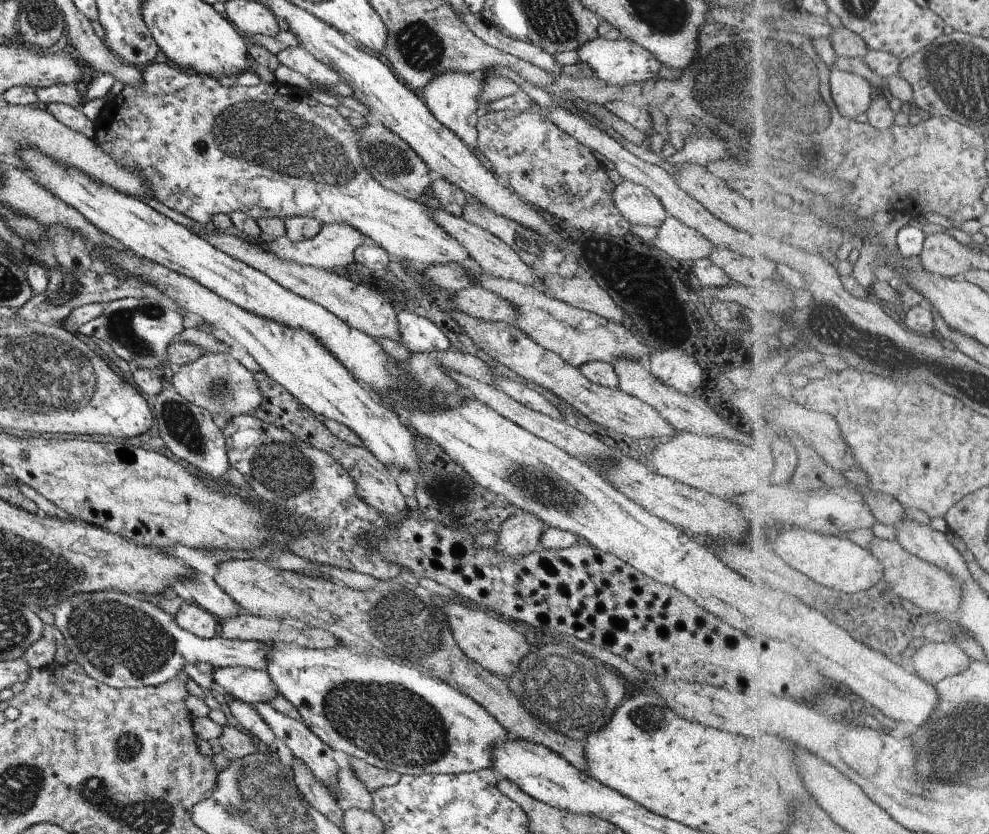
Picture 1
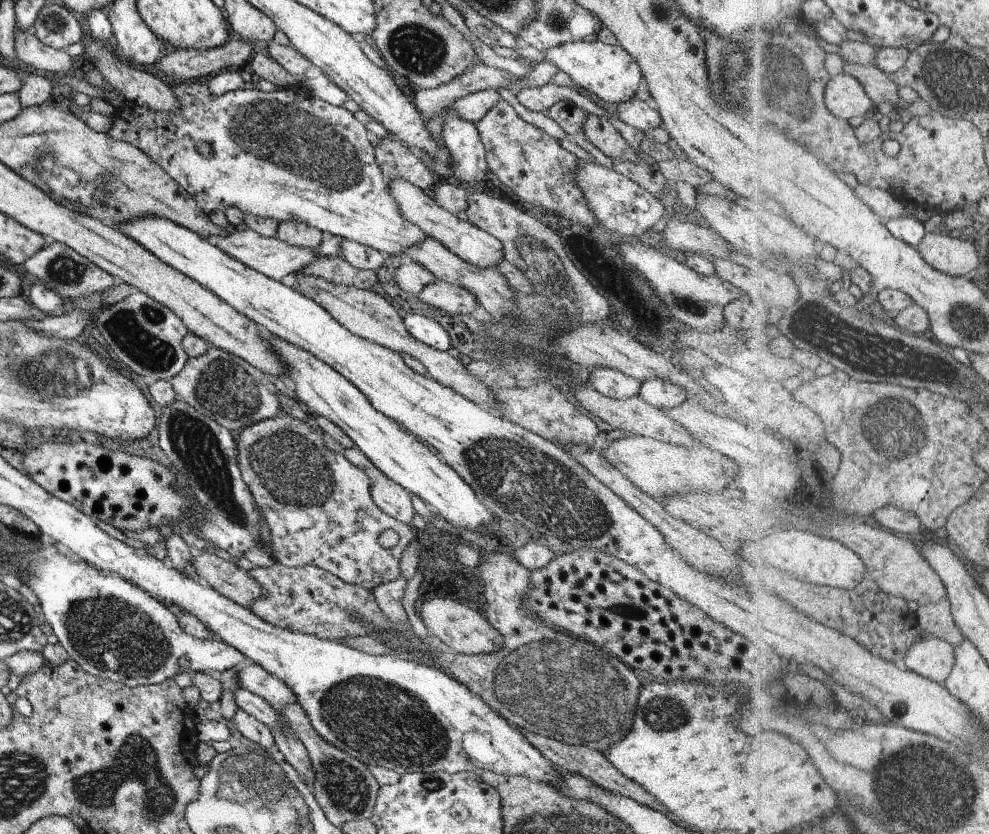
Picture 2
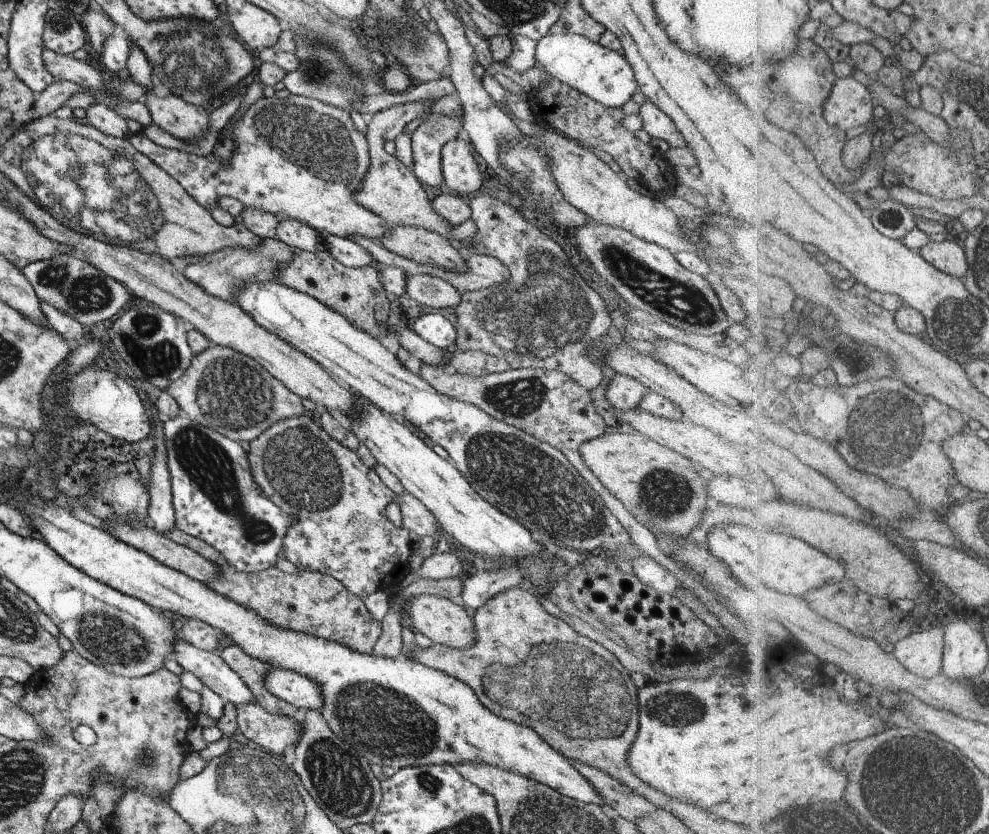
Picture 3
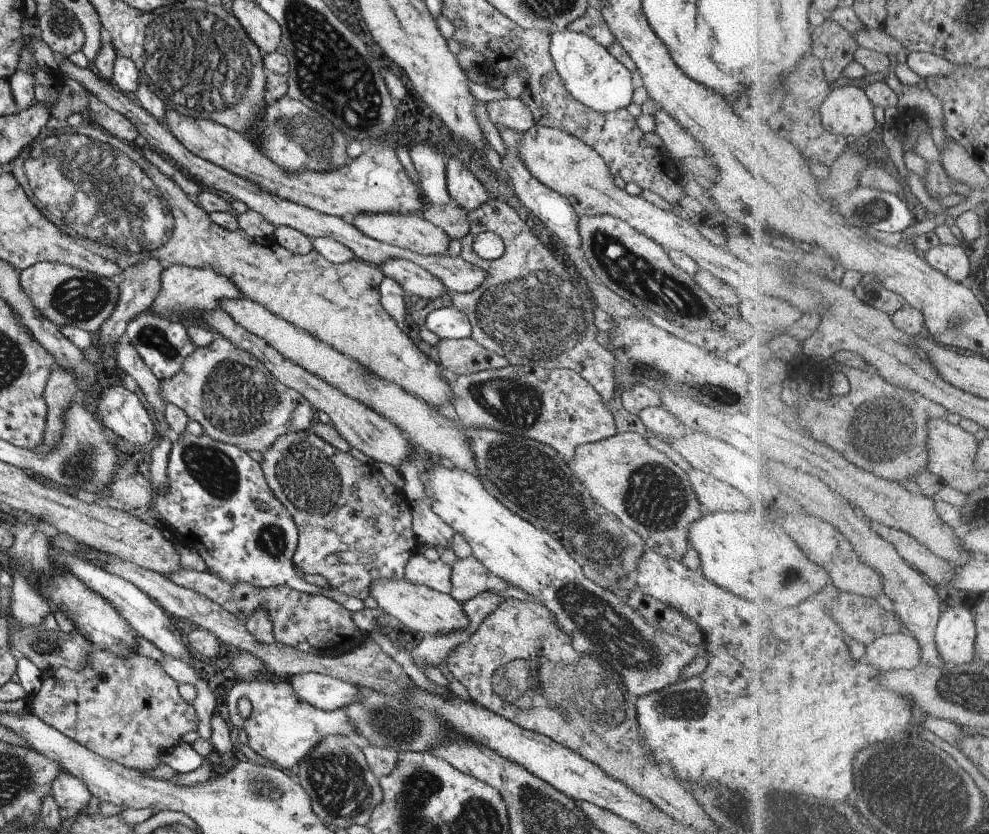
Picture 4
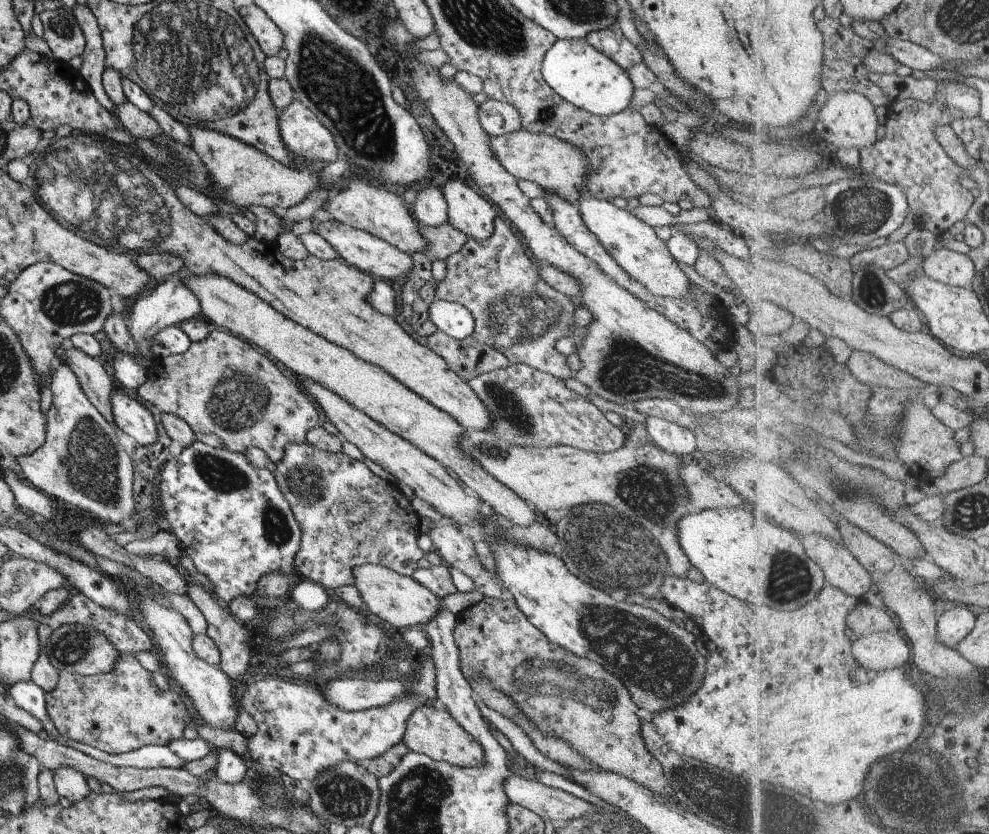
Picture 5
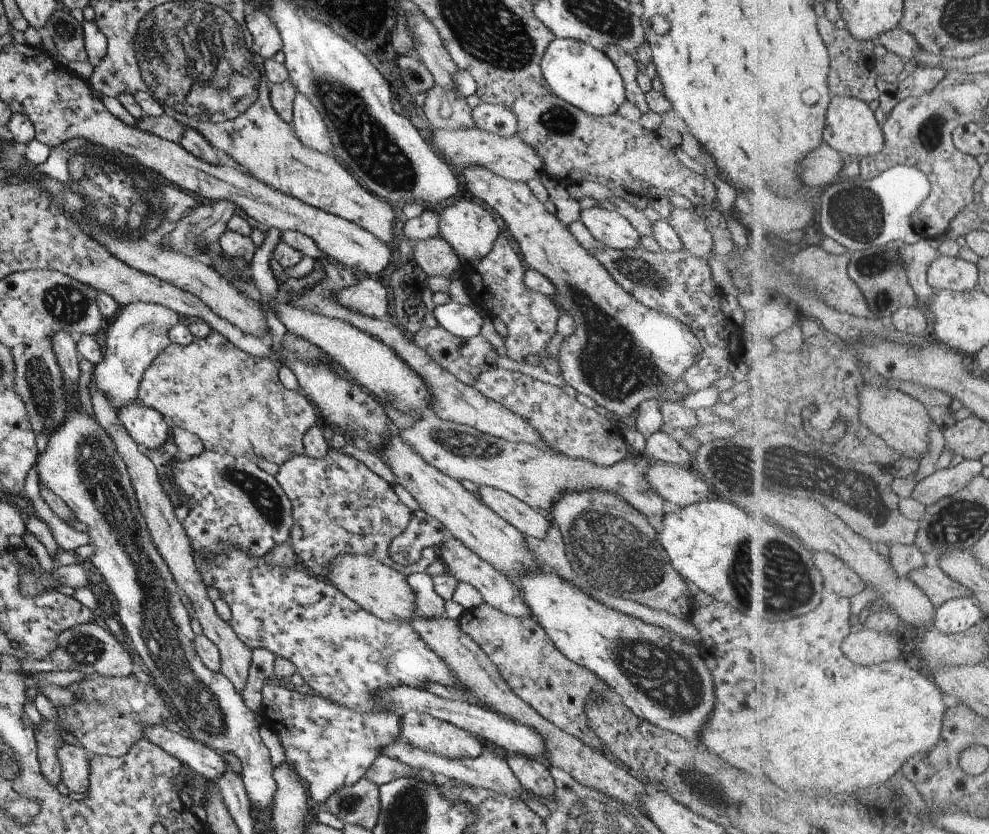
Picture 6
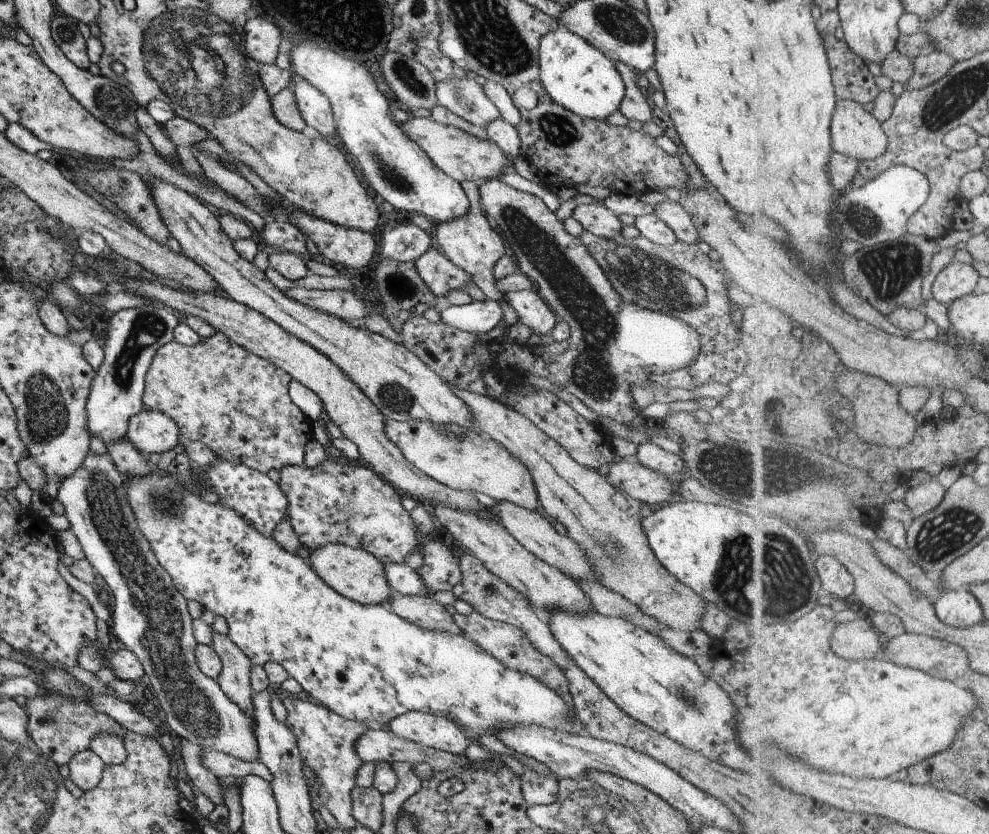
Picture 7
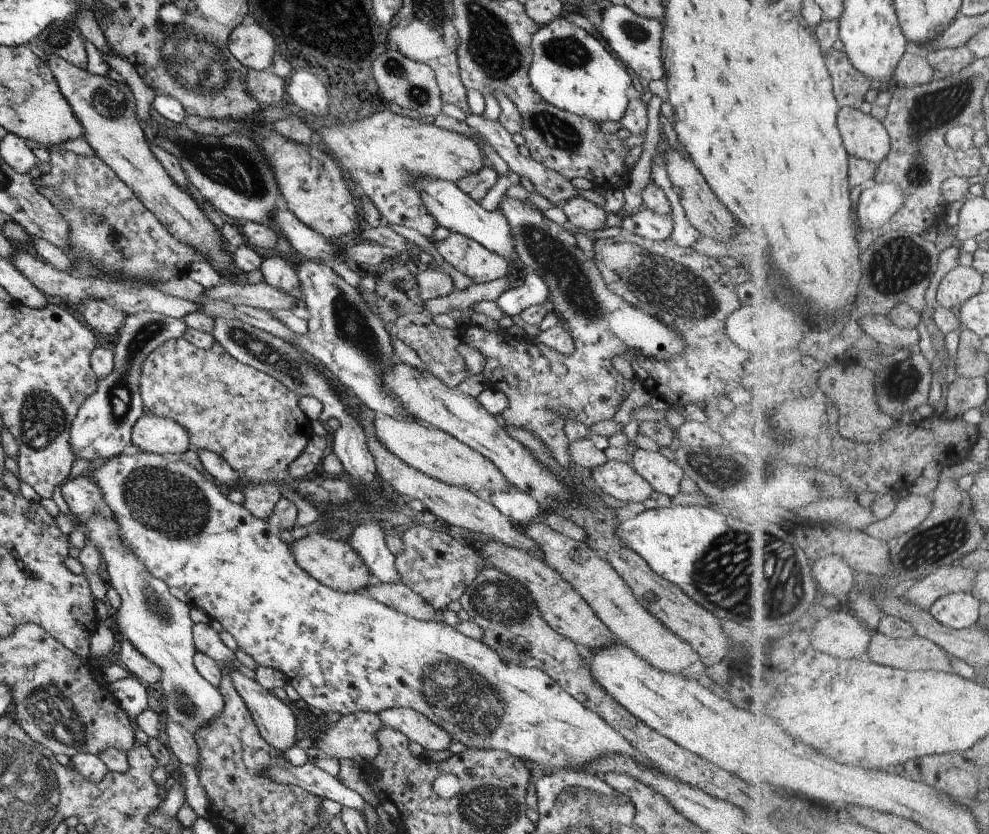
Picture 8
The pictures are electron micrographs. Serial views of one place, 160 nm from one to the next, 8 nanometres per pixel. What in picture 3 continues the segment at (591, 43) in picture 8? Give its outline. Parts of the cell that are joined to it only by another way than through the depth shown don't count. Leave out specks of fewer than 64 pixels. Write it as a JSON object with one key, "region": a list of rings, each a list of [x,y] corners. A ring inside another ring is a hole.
{"region":[[[547,34],[539,38],[534,58],[539,69],[549,72],[558,82],[605,108],[620,108],[630,100],[637,86],[633,72],[622,55],[607,50],[601,42],[590,42],[577,34]]]}

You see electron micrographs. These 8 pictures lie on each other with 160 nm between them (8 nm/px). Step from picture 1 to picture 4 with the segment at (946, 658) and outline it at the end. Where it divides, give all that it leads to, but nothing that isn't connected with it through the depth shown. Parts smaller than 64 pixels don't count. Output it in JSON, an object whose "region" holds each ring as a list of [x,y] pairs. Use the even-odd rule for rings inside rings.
{"region":[[[904,629],[877,638],[866,647],[863,659],[879,670],[914,670],[921,666],[921,646]]]}

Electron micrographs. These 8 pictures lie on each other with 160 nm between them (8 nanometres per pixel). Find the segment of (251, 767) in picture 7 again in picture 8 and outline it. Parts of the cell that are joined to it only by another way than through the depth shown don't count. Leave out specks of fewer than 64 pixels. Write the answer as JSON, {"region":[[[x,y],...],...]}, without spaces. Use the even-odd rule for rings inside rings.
{"region":[[[310,759],[301,766],[285,762],[279,766],[267,767],[266,778],[278,785],[298,786],[317,799],[328,798],[342,807],[357,809],[359,812],[365,804],[359,794],[319,769]]]}

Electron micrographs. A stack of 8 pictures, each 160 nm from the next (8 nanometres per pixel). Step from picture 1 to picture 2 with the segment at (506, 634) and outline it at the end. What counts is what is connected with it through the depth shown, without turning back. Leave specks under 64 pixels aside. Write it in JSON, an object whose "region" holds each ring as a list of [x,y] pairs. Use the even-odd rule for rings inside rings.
{"region":[[[436,598],[422,603],[419,608],[419,618],[429,634],[436,636],[457,653],[463,655],[490,655],[502,648],[501,633],[492,627],[483,614],[459,604],[451,598]]]}

